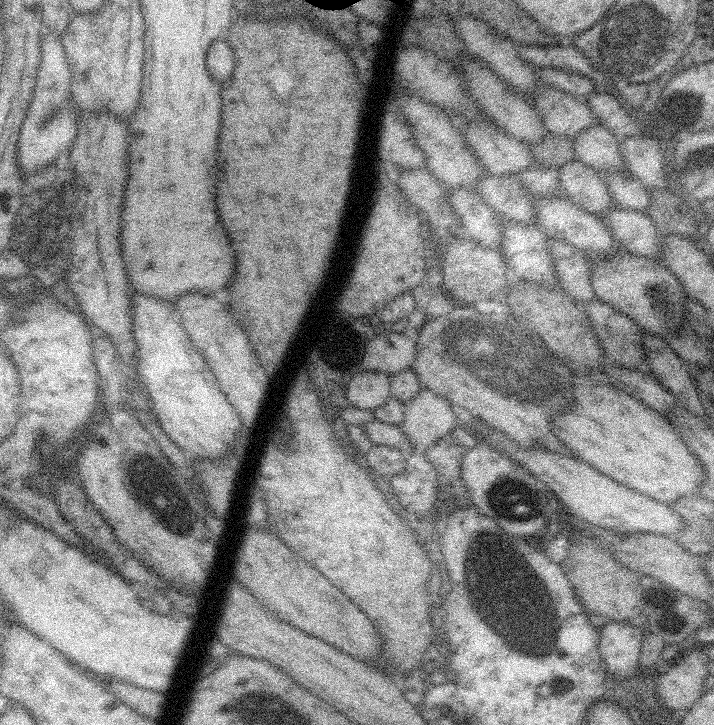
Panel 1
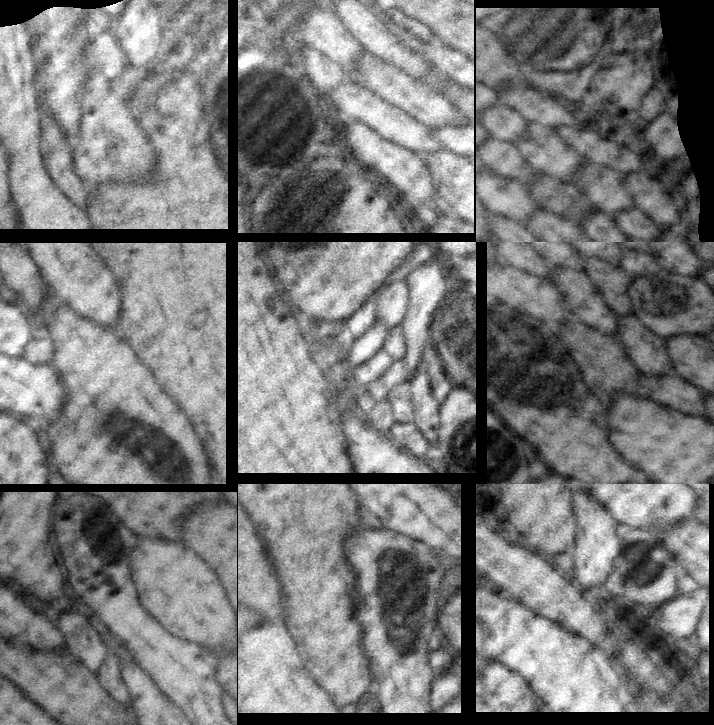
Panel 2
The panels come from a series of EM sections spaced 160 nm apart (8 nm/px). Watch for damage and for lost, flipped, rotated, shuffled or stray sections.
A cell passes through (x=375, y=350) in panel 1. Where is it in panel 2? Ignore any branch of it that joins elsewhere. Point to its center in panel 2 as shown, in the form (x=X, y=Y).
(x=392, y=304)

